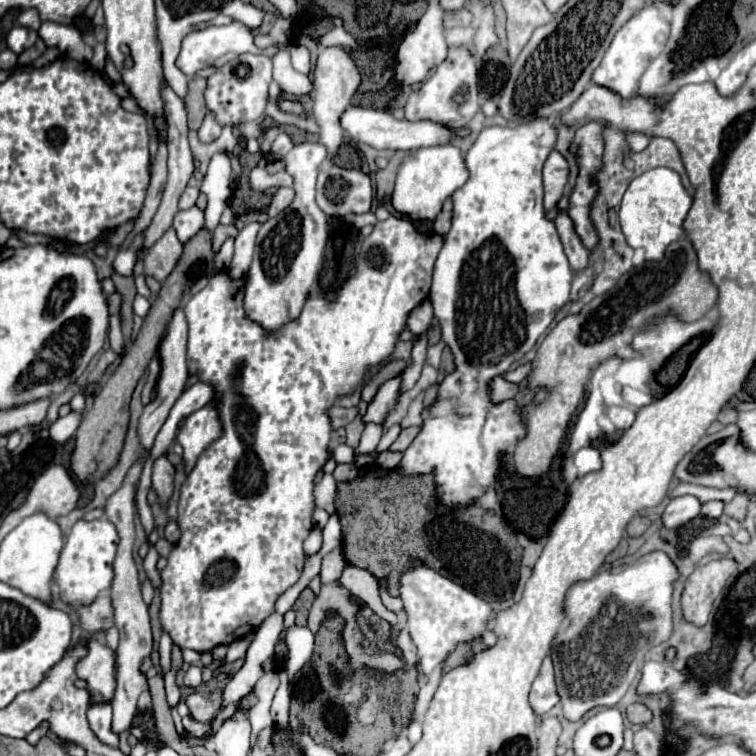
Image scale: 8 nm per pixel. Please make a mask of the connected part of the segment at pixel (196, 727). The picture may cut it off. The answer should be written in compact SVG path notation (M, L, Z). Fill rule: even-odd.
M193 716L183 718L183 724L185 724L187 734L193 736L193 738L199 738L199 740L207 738L209 732L211 732L211 726L213 726L213 722L201 722L201 720L195 720Z

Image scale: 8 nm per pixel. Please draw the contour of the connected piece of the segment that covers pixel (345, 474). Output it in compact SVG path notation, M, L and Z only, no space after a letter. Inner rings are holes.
M337 464L337 468L335 468L335 480L337 480L337 482L349 482L349 480L353 480L357 474L359 474L359 472L357 472L357 468L355 468L353 464Z

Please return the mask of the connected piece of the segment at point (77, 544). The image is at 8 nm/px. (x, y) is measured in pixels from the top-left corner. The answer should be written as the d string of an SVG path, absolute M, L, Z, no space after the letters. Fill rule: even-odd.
M101 518L101 520L77 520L75 526L71 528L69 536L67 536L67 544L61 552L61 560L59 566L55 570L55 582L61 588L61 598L69 604L81 602L81 604L89 604L95 600L95 596L101 590L107 590L111 586L113 580L113 558L115 558L115 550L117 550L117 530L115 526Z

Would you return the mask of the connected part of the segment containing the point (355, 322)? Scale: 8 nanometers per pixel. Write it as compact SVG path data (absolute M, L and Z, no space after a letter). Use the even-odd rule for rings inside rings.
M391 216L385 222L377 222L375 230L363 240L361 248L357 248L355 270L351 272L349 280L339 290L319 294L317 298L309 298L301 316L297 320L285 324L281 330L277 330L273 334L267 334L265 330L261 330L261 326L257 326L255 322L249 322L245 318L245 312L243 312L245 280L233 282L233 278L229 278L227 272L219 272L219 274L211 276L209 284L201 292L193 294L187 300L187 304L183 306L187 322L189 322L189 342L187 342L189 372L195 372L201 382L207 382L207 384L213 386L215 396L219 398L219 414L221 414L221 422L223 422L223 434L199 456L195 468L189 472L187 480L181 486L179 516L177 516L177 522L179 522L179 528L181 528L181 538L175 544L173 552L169 554L167 566L161 570L161 612L159 612L159 618L161 618L163 630L171 636L171 640L177 646L191 648L195 652L209 652L219 644L231 644L235 640L245 638L247 634L255 632L255 628L259 628L259 624L269 614L273 614L277 598L299 580L299 576L303 572L303 564L305 564L303 540L309 536L309 532L313 528L313 520L311 520L311 512L315 508L315 504L313 504L313 478L327 460L327 444L331 440L331 424L329 424L329 418L327 418L327 410L335 404L335 400L339 396L349 394L355 386L359 386L363 382L363 376L365 376L367 368L371 368L375 364L381 364L393 352L393 346L399 338L399 332L405 328L405 320L407 320L409 312L415 306L419 306L429 294L431 272L433 272L435 258L441 250L441 242L443 242L443 238L437 236L437 234L433 234L433 236L421 234L415 228L415 224L409 222L407 218Z

